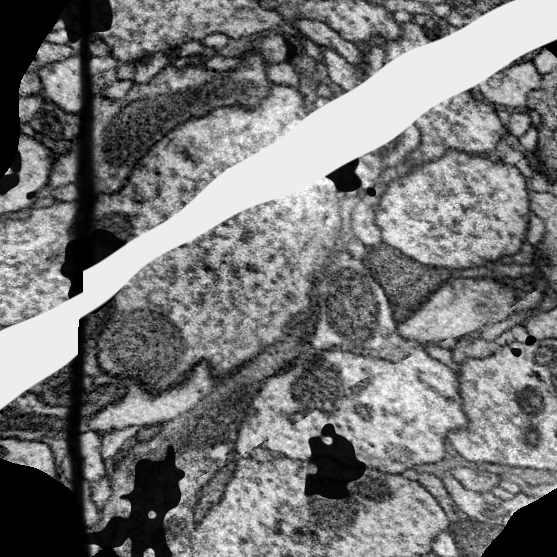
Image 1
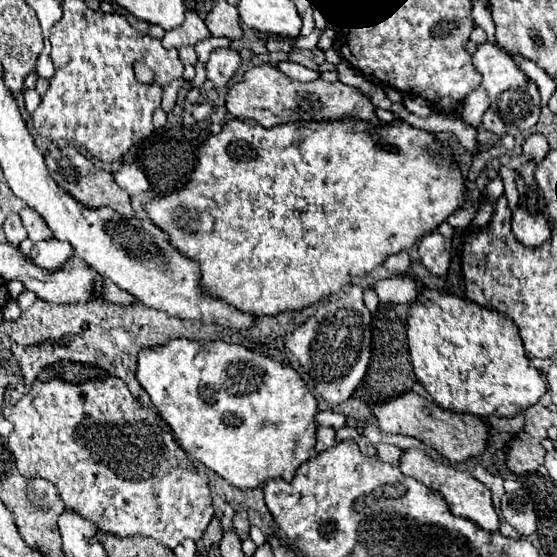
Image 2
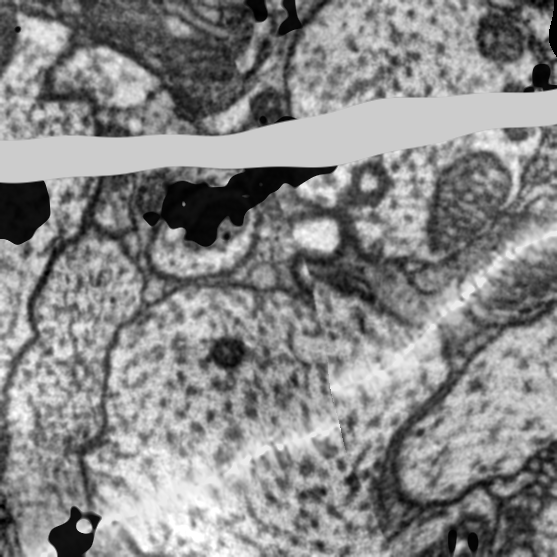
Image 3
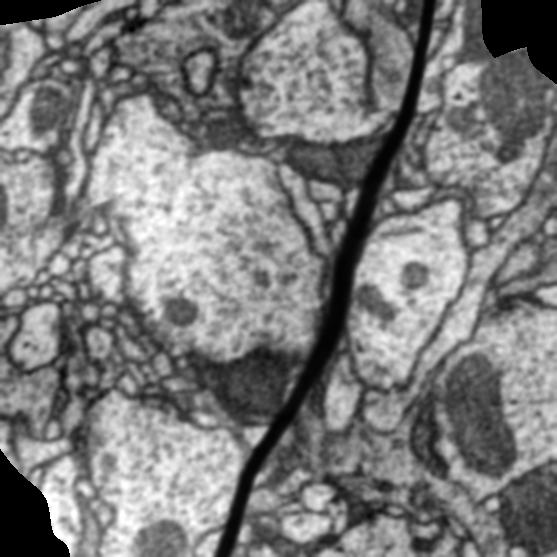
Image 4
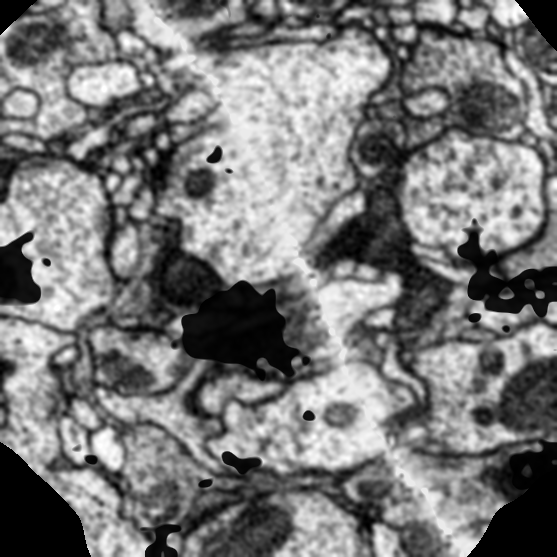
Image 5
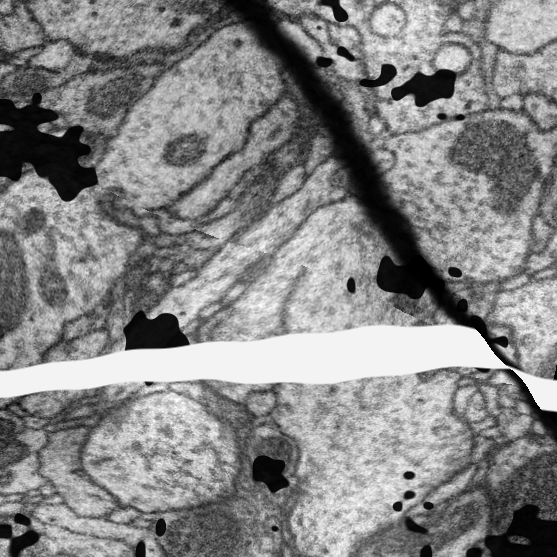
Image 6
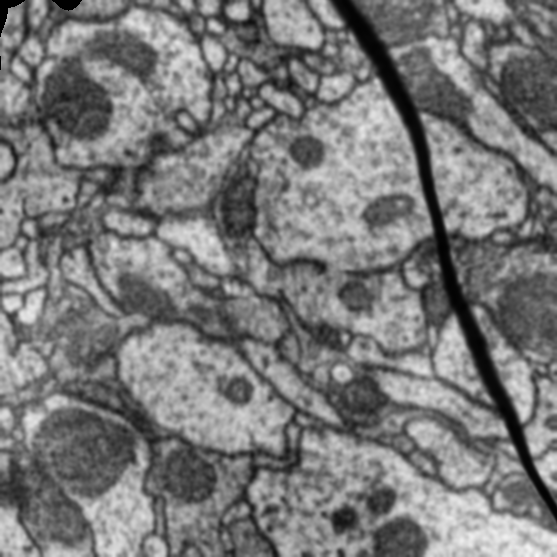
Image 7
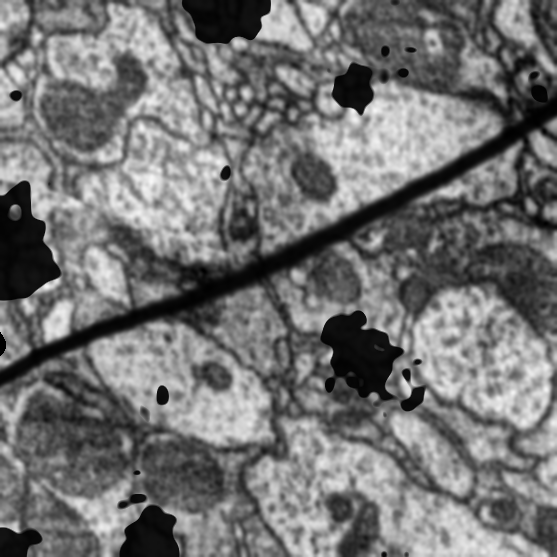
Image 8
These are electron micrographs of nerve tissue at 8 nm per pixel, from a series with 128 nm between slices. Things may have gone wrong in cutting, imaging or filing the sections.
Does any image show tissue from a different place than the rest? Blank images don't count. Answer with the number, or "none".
3

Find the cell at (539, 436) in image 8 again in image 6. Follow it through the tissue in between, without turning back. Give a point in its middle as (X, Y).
(84, 496)

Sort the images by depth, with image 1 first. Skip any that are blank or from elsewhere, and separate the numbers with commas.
1, 2, 4, 5, 6, 7, 8

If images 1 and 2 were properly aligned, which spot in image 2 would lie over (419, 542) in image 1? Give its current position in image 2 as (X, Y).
(172, 533)

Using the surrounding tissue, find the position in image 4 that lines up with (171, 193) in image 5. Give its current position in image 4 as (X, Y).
(169, 331)

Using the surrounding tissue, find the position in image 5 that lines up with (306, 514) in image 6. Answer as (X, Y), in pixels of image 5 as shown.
(375, 74)

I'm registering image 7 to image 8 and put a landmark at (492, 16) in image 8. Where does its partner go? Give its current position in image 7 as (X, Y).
(466, 7)

